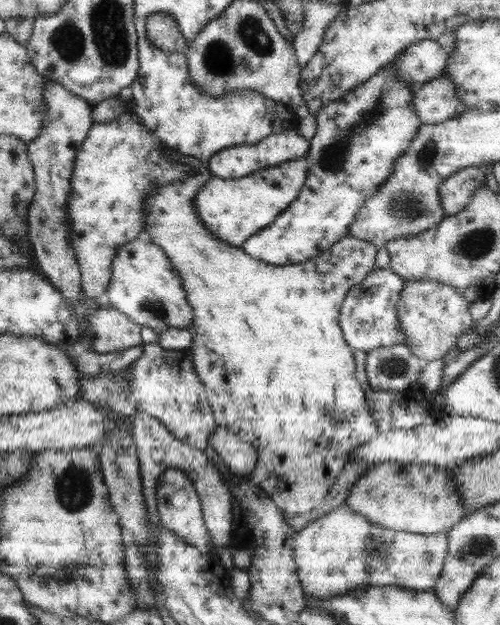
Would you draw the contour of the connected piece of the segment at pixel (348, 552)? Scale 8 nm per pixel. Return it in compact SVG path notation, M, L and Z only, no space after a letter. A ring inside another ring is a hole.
M342 505L294 533L292 555L297 580L306 597L324 600L368 585L431 591L440 575L446 546L445 532L422 535L382 529Z

